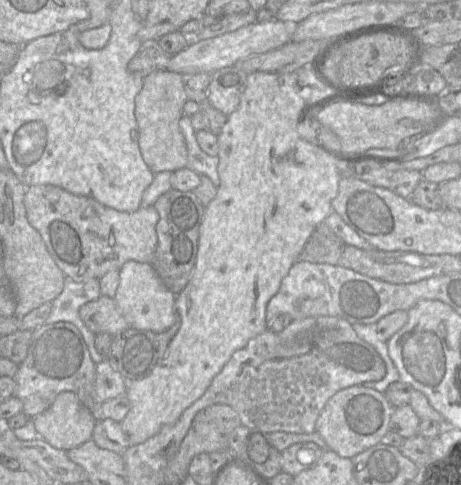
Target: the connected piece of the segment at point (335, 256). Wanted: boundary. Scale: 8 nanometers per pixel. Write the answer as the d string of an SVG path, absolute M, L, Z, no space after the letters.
M320 223L307 240L298 260L316 264L339 265L345 243L327 226Z

